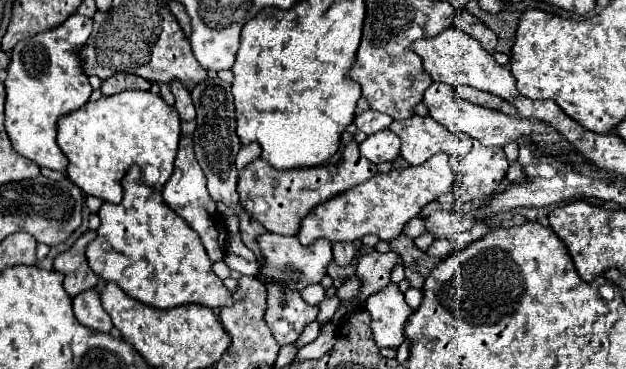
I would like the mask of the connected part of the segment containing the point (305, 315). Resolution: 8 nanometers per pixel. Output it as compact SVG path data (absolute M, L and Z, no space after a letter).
M266 286L268 288L268 308L266 308L266 324L272 330L272 336L280 346L296 342L302 330L316 320L318 308L310 306L302 300L300 292L288 290L282 292L282 286Z

